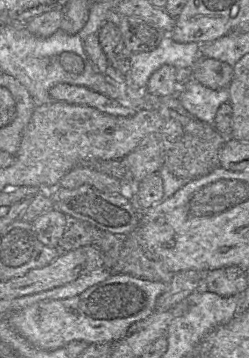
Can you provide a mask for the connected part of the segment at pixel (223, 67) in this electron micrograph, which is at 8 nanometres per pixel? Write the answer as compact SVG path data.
M201 58L192 67L192 77L213 90L229 87L232 75L231 65L212 58Z

